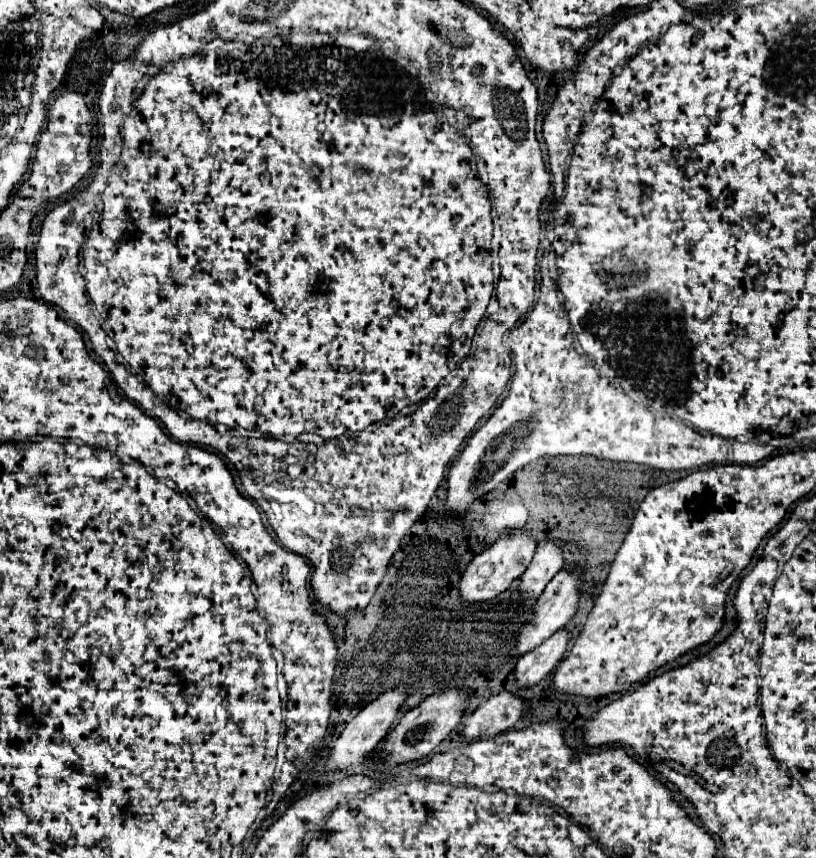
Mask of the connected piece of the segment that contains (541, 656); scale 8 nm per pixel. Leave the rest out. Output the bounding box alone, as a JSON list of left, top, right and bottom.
[516,628,572,686]

